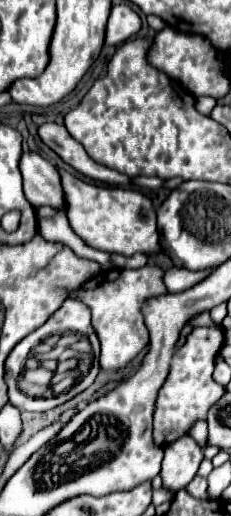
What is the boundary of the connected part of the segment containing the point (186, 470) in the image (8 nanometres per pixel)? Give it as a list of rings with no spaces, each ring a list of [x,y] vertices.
[[[184,436],[182,440],[168,444],[164,448],[162,460],[164,486],[170,488],[172,492],[182,490],[196,476],[202,458],[202,448],[190,436]]]

